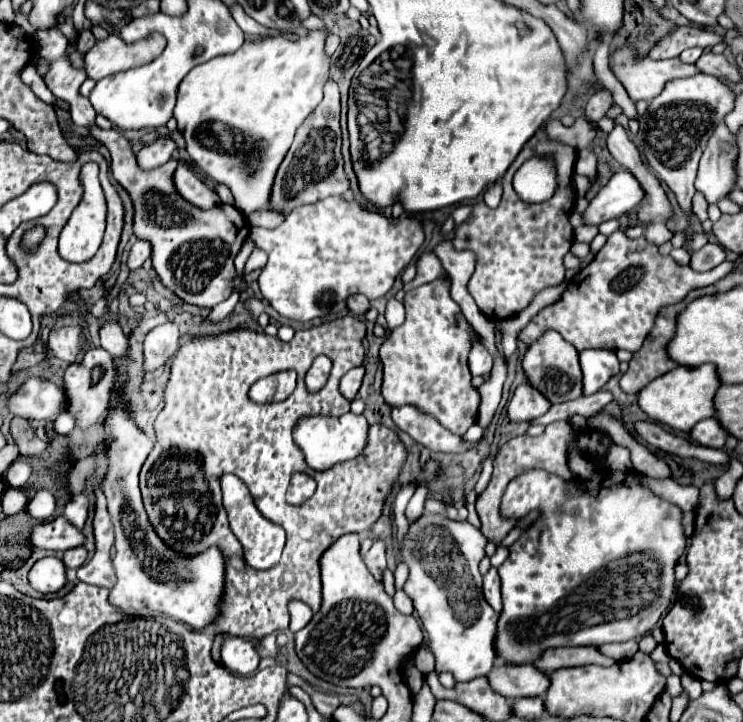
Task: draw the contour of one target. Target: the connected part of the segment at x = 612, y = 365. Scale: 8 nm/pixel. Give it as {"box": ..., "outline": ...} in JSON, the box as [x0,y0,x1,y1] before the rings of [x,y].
{"box":[578,349,620,395],"outline":[[[584,349],[578,353],[582,367],[582,395],[600,391],[606,381],[616,375],[620,363],[610,349]]]}

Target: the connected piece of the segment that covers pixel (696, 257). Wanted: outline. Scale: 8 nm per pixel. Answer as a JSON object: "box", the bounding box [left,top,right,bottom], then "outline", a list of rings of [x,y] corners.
{"box":[690,243,726,271],"outline":[[[708,243],[704,249],[700,249],[692,255],[690,267],[694,271],[710,271],[710,269],[718,267],[724,259],[726,259],[724,249],[718,243]]]}

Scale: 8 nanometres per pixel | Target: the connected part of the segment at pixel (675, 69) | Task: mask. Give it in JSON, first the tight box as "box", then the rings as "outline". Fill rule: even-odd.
{"box":[612,47,698,101],"outline":[[[622,47],[612,55],[612,71],[632,101],[652,101],[668,81],[698,73],[696,65],[686,65],[680,59],[654,61],[650,57],[638,57],[630,47]]]}

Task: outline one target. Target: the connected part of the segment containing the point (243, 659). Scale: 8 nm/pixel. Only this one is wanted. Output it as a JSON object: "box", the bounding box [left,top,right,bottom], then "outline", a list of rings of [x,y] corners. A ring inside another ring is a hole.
{"box":[222,635,260,677],"outline":[[[226,635],[224,647],[222,647],[222,661],[224,661],[224,665],[226,665],[234,675],[246,677],[246,675],[250,675],[250,673],[256,671],[256,667],[258,667],[258,663],[260,663],[260,655],[258,655],[258,651],[256,651],[248,641],[244,641],[242,637]]]}

